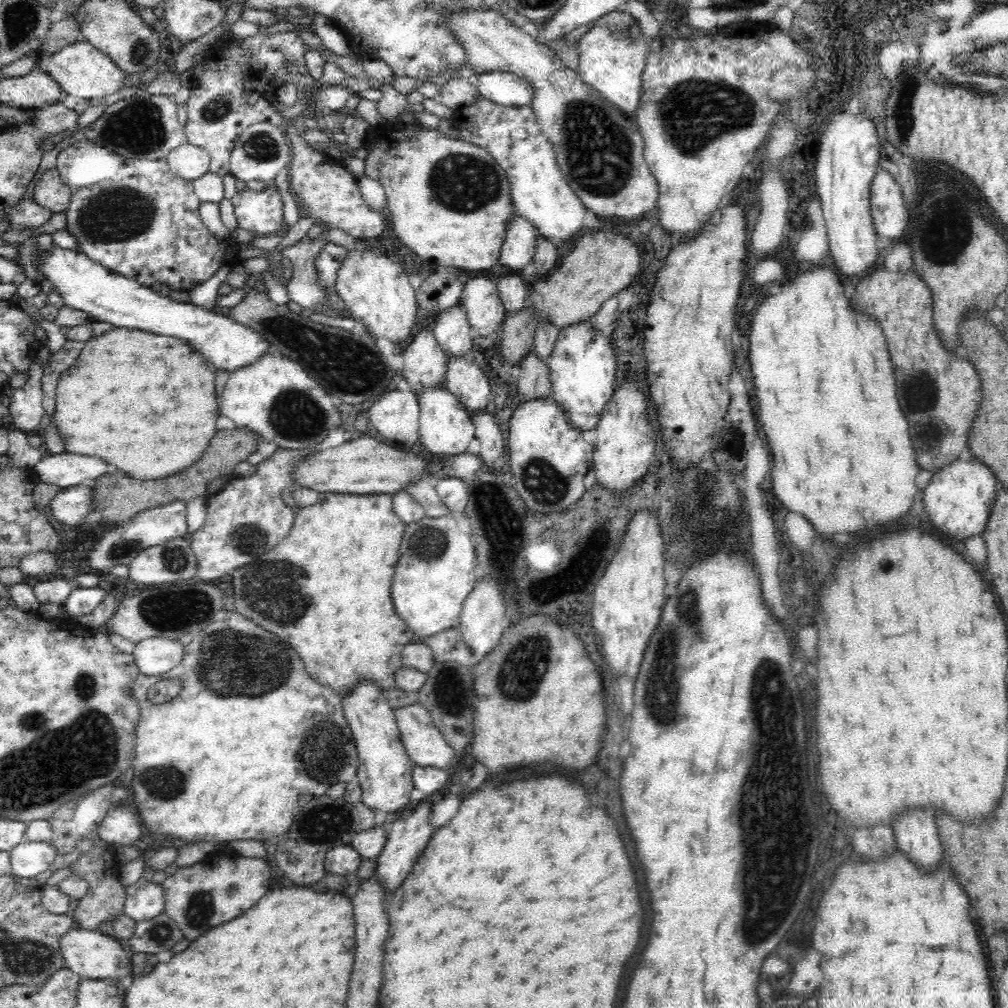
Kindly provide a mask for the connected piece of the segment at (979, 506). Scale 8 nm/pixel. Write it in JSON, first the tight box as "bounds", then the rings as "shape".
{"bounds":[924,455,998,542],"shape":[[[965,455],[934,473],[930,484],[924,488],[924,518],[940,535],[962,542],[970,536],[978,536],[986,530],[989,514],[992,514],[993,502],[998,487],[995,474],[988,470],[984,462]]]}

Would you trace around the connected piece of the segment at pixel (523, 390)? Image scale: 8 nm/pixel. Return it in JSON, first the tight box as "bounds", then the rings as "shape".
{"bounds":[517,352,552,400],"shape":[[[533,352],[522,358],[517,378],[517,389],[520,400],[544,399],[552,395],[552,383],[549,368],[544,359]]]}

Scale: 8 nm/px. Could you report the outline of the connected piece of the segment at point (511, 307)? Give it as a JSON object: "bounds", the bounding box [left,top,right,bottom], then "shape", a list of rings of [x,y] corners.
{"bounds":[495,269,527,314],"shape":[[[498,269],[495,272],[495,285],[503,302],[506,314],[514,314],[524,307],[527,287],[518,272]]]}

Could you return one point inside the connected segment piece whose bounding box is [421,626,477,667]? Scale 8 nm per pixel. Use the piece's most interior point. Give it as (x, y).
(449, 645)

